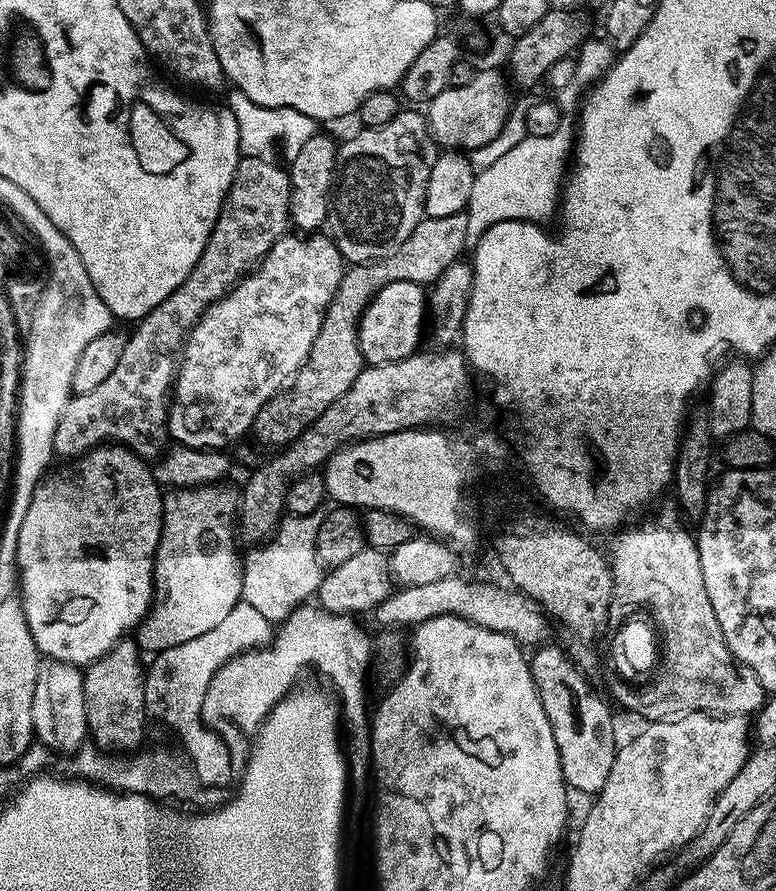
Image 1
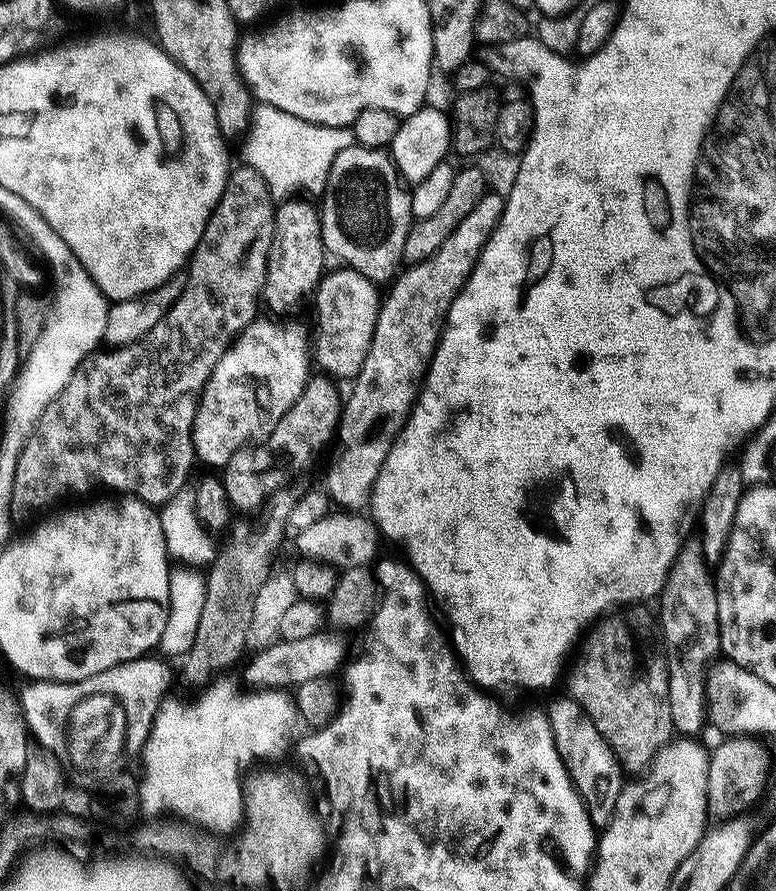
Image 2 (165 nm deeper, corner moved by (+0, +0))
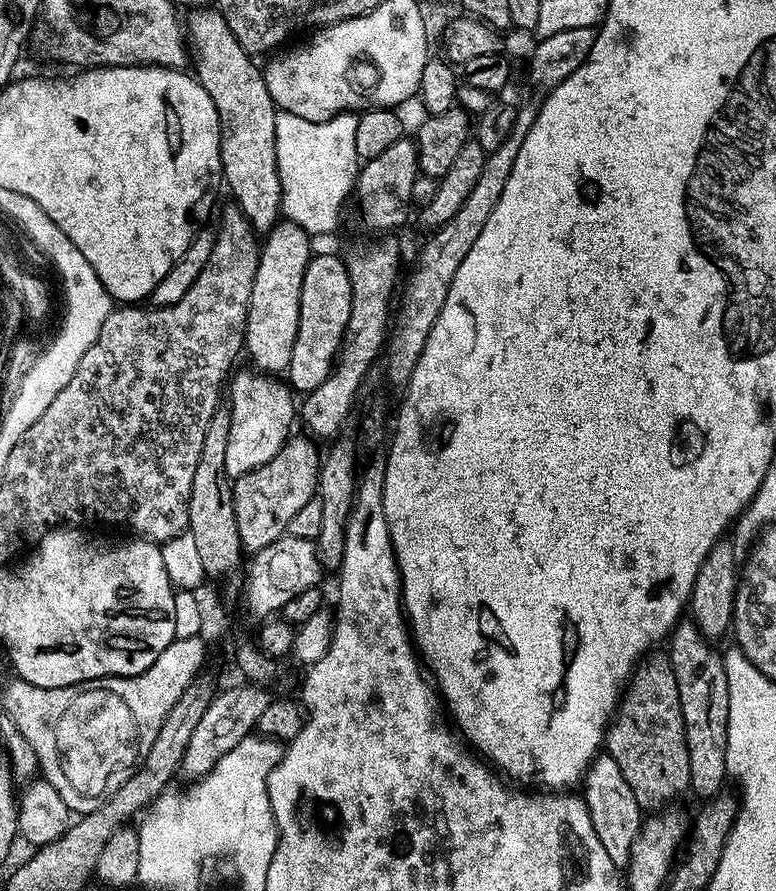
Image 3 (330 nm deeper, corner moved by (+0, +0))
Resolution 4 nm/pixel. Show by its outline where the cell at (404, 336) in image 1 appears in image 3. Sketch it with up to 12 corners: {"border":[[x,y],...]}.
{"border":[[313,255],[302,282],[286,380],[331,375],[350,322],[348,266]]}

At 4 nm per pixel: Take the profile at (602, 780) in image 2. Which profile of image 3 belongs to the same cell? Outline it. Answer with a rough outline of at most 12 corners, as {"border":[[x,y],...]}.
{"border":[[597,755],[582,799],[610,862],[627,865],[642,809],[614,758]]}

